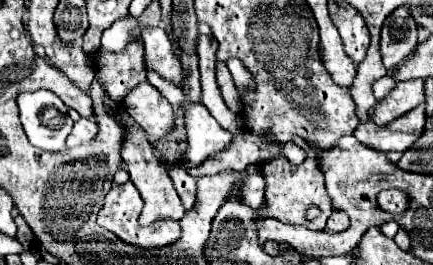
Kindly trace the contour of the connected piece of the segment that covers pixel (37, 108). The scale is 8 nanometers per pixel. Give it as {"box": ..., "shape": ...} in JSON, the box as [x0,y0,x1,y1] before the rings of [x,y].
{"box":[17,90,73,152],"shape":[[[47,90],[23,92],[17,98],[21,124],[29,142],[39,150],[57,152],[63,150],[65,140],[73,128],[73,120],[67,114],[67,106],[59,96]]]}

